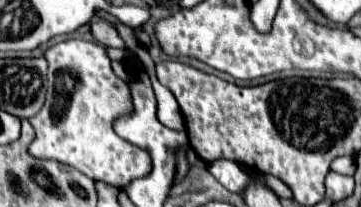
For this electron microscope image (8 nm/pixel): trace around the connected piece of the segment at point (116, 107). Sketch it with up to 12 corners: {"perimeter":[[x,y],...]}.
{"perimeter":[[48,48],[30,154],[116,188],[148,152],[116,136],[128,84],[106,48]]}

